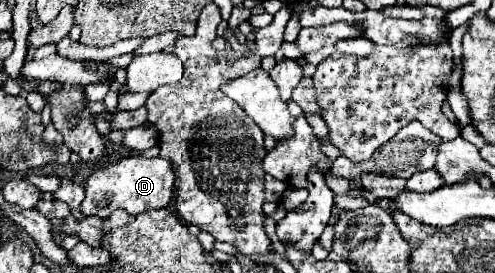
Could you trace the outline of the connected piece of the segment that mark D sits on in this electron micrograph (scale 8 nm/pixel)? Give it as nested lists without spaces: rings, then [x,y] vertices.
[[[130,156],[118,162],[106,164],[94,170],[84,182],[84,202],[80,210],[86,216],[106,218],[114,210],[122,208],[128,214],[140,214],[152,208],[164,208],[172,200],[174,194],[174,170],[166,158],[144,158],[144,156]]]

